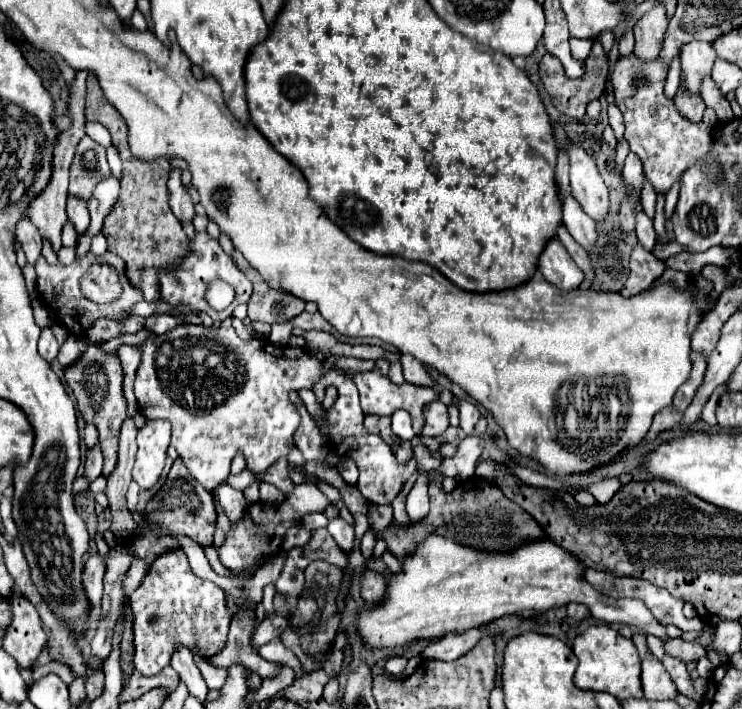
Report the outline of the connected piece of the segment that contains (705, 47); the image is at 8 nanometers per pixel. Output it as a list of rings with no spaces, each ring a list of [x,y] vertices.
[[[689,42],[681,46],[679,50],[679,62],[681,62],[681,80],[683,88],[699,96],[701,94],[701,82],[703,78],[711,76],[713,62],[717,60],[717,54],[709,42]]]

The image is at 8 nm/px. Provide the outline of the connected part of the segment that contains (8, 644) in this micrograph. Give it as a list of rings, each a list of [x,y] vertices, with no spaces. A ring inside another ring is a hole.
[[[13,592],[9,602],[13,620],[9,624],[9,630],[5,630],[3,650],[11,654],[21,668],[31,668],[39,652],[47,644],[47,634],[43,632],[35,606],[27,598],[21,598],[21,594]]]

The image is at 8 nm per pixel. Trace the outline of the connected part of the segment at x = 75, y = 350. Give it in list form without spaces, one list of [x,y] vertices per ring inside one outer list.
[[[69,336],[65,342],[63,342],[63,346],[61,346],[61,352],[59,352],[59,362],[61,362],[61,366],[63,368],[67,368],[69,366],[69,362],[73,364],[79,356],[81,356],[81,352],[85,350],[85,346],[87,346],[87,342],[81,338],[81,336]]]

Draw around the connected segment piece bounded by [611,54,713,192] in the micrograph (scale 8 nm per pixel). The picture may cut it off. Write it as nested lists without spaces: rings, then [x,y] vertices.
[[[633,54],[619,58],[611,72],[615,104],[625,118],[625,140],[629,142],[629,146],[633,144],[633,152],[643,160],[643,170],[657,192],[667,192],[689,166],[707,158],[713,146],[711,130],[703,124],[685,120],[675,110],[673,100],[665,98],[665,78],[667,68],[659,60],[641,62]]]

